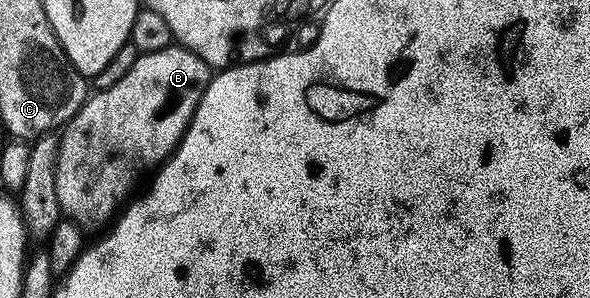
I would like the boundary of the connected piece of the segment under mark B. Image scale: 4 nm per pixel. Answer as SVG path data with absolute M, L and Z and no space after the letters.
M182 46L145 52L134 58L136 60L116 84L88 95L81 110L77 110L77 114L61 132L55 171L59 211L84 230L95 228L98 224L106 225L128 203L129 197L136 191L135 183L171 157L175 147L183 140L185 130L213 75L208 64Z

